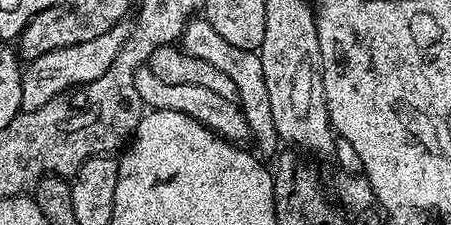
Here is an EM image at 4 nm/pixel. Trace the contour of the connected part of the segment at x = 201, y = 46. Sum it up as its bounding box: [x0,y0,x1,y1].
[180,18,279,157]

